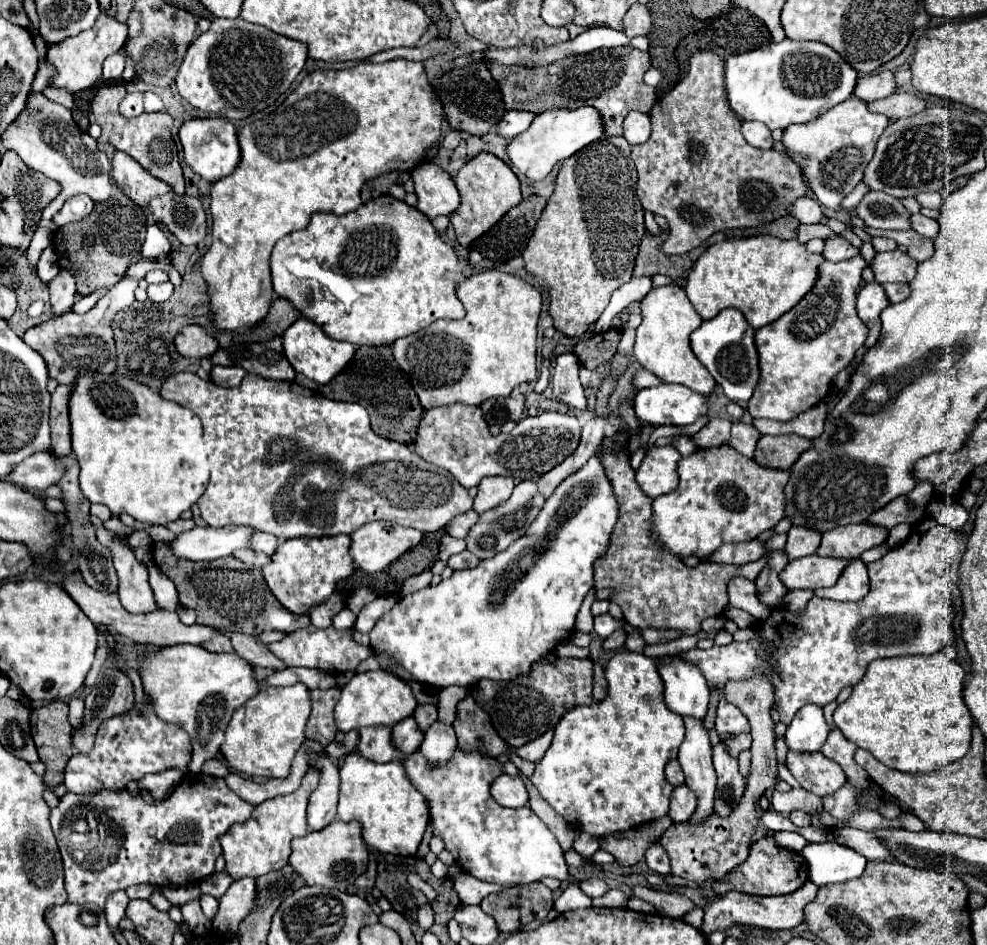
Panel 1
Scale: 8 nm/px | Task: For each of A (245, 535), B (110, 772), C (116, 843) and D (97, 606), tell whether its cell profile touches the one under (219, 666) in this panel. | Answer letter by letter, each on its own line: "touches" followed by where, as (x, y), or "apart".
A: apart
B: touches (172, 725)
C: touches (193, 772)
D: touches (182, 644)

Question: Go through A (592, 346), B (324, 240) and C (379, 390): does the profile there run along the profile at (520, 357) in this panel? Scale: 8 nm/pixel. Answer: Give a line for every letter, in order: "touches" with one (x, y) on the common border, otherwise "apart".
A: apart
B: touches (440, 319)
C: touches (408, 375)

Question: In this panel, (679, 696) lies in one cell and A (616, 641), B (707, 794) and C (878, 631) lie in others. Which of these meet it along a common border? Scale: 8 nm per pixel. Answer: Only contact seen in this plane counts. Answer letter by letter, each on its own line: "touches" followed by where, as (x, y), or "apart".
A: apart
B: touches (694, 717)
C: touches (698, 667)

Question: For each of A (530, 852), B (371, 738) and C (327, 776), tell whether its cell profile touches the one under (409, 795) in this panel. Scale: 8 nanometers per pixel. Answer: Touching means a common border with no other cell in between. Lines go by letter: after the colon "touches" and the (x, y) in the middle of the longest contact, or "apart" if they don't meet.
A: touches (417, 788)
B: touches (374, 760)
C: touches (339, 790)

